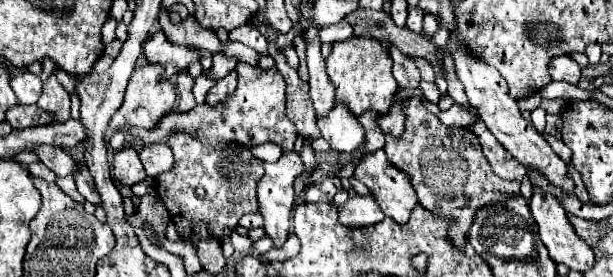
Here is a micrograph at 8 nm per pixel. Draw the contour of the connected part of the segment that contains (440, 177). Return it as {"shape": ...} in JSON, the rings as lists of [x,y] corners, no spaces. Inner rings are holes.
{"shape":[[[419,97],[409,99],[407,123],[403,135],[399,139],[387,139],[383,149],[387,153],[387,159],[391,159],[393,165],[401,167],[411,175],[419,205],[431,211],[433,215],[449,219],[447,239],[459,251],[463,251],[467,245],[465,235],[473,223],[473,215],[477,207],[485,203],[505,201],[507,195],[519,193],[517,181],[499,179],[491,171],[481,151],[481,145],[471,129],[445,127],[439,121],[439,117],[435,117],[425,109]]]}

